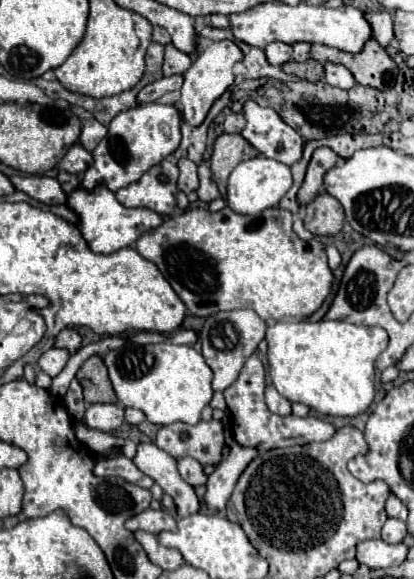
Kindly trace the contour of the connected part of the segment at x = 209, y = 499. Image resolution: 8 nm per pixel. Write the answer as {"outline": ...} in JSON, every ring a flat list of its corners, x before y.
{"outline":[[225,432,225,442,231,448,229,456,225,458,225,462,219,464,219,468,207,478,207,492,203,496,203,502,209,510,217,510,223,512,225,504,241,476,241,472,247,468,247,464,259,454,255,448,241,448,235,444,231,432]]}

